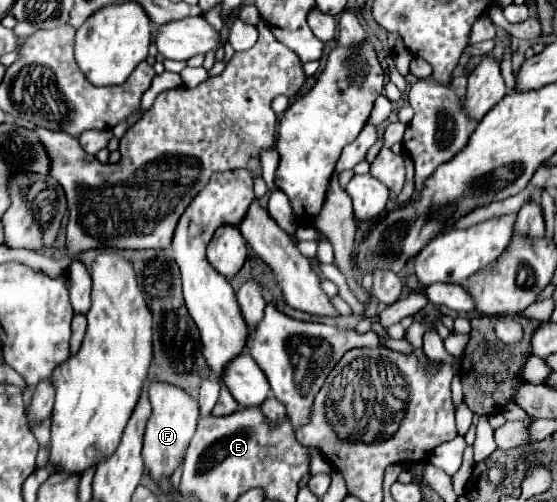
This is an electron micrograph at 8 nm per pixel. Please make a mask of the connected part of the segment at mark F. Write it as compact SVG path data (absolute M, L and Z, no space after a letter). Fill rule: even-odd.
M149 385L149 401L153 407L153 413L147 421L145 429L145 443L143 443L143 461L149 471L149 477L157 483L163 477L171 477L173 471L181 465L185 451L189 447L189 441L195 433L197 419L199 419L199 407L197 401L189 399L187 393L181 393L181 389L173 389L173 385Z

